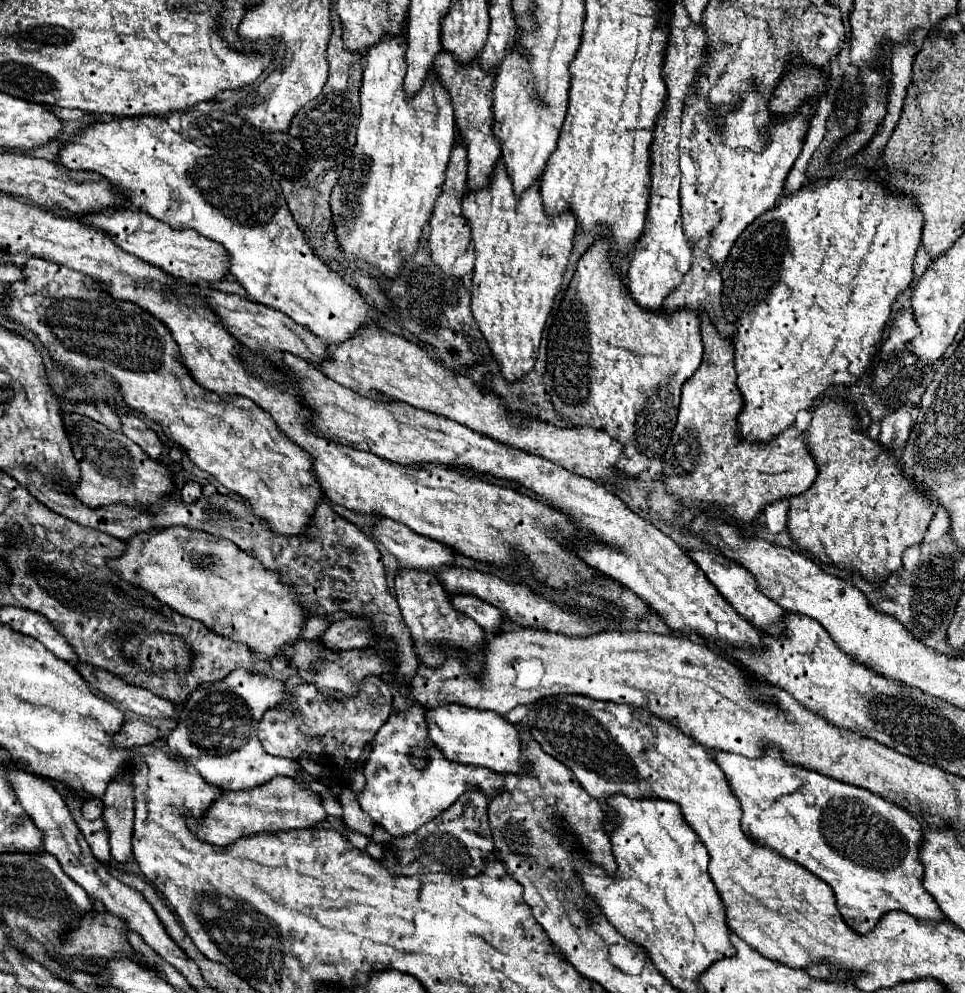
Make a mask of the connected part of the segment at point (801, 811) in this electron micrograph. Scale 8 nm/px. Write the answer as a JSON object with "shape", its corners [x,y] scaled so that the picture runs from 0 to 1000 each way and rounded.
{"shape":[[[797,751],[784,765],[755,757],[739,759],[753,781],[760,800],[768,808],[768,830],[774,834],[774,842],[784,850],[805,856],[811,864],[824,866],[849,882],[853,888],[857,888],[863,894],[867,916],[882,937],[888,941],[901,941],[923,916],[934,916],[952,926],[979,926],[967,902],[956,894],[956,870],[952,866],[956,834],[954,828],[940,816],[927,812],[917,804],[909,804],[901,796],[863,785],[834,773],[818,771],[811,767],[809,757],[803,751]]]}

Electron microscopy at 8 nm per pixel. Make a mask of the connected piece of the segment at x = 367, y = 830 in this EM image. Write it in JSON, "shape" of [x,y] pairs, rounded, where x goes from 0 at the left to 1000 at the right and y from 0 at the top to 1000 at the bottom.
{"shape":[[[355,794],[351,804],[353,804],[353,810],[355,810],[355,828],[358,828],[358,832],[362,836],[370,838],[370,840],[376,840],[376,842],[384,844],[389,830],[372,814],[372,810],[368,806],[368,798],[364,794]]]}

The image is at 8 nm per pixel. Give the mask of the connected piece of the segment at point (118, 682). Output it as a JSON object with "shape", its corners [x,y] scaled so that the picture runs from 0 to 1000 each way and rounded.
{"shape":[[[82,665],[82,675],[94,693],[101,691],[105,699],[109,699],[113,705],[119,705],[125,713],[136,715],[148,723],[179,723],[181,717],[179,707],[173,707],[150,693],[132,689],[117,677],[92,671],[90,667],[84,665]]]}

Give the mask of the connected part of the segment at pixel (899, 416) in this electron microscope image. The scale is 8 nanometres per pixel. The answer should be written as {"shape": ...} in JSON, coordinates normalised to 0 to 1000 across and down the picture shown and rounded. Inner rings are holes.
{"shape":[[[938,405],[938,407],[932,407],[921,419],[913,423],[911,445],[917,451],[921,451],[930,461],[934,459],[936,449],[946,431],[946,413],[948,413],[946,405]]]}

